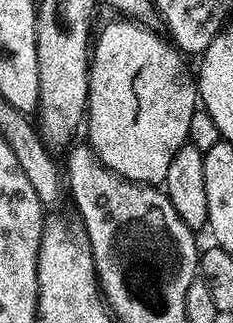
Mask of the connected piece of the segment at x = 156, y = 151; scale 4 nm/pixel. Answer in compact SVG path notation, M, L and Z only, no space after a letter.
M115 19L111 21L103 30L98 30L97 38L93 43L91 52L91 70L89 71L89 83L87 84L87 112L85 114L85 130L87 129L86 144L99 156L99 162L107 169L113 170L117 175L121 175L126 181L136 181L139 185L162 186L169 175L169 163L173 163L173 155L182 145L188 144L191 133L191 120L195 117L195 105L197 109L197 81L189 70L183 66L184 54L176 49L170 40L158 37L146 24L132 21L130 19Z

